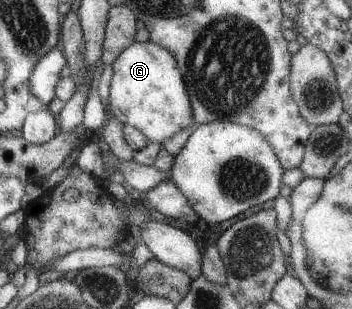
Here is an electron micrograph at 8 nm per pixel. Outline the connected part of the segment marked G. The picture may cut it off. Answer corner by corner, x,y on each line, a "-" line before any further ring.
148,40
132,42
118,54
111,68
109,111
118,123
135,127
149,142
158,145
176,135
180,129
195,124
182,74
167,49

